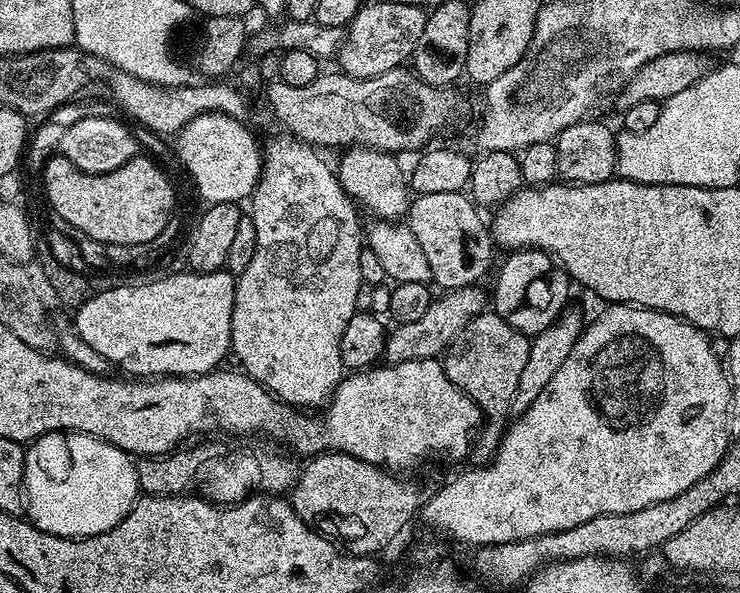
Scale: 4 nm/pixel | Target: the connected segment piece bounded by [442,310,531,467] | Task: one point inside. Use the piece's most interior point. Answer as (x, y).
(485, 360)

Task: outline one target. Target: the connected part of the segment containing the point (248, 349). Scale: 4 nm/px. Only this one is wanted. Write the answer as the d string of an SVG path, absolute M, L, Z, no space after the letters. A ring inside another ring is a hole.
M276 134L269 144L265 143L262 148L262 167L260 169L260 181L250 197L250 215L254 222L256 231L256 249L254 258L250 258L250 266L239 273L236 282L236 297L234 298L234 310L232 311L232 347L231 351L236 352L240 359L239 367L260 382L267 392L272 393L277 400L283 400L285 404L295 406L300 410L316 410L327 405L332 398L332 392L341 382L346 369L342 362L340 343L342 342L342 330L346 330L346 322L356 313L354 301L357 298L358 286L361 282L360 271L358 270L358 254L362 247L362 224L356 217L357 209L354 202L344 193L340 184L340 177L332 168L319 156L313 145L304 143L287 134Z

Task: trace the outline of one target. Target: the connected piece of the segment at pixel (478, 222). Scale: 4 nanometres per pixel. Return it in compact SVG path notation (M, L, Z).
M464 192L411 197L406 213L406 226L410 234L418 238L418 246L422 246L426 262L430 262L432 280L440 283L441 289L475 285L487 274L488 267L492 264L494 241L486 220L476 211L477 205Z

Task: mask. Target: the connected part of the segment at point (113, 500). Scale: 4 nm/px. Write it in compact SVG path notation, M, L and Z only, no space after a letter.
M47 432L29 443L24 455L24 491L29 521L56 537L96 536L109 532L129 513L140 496L135 459L120 447L84 432Z

